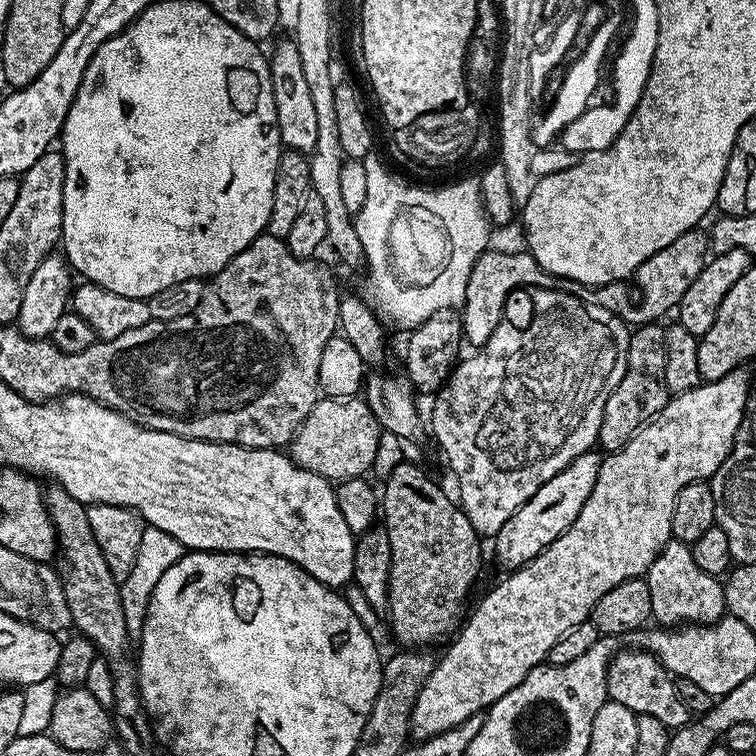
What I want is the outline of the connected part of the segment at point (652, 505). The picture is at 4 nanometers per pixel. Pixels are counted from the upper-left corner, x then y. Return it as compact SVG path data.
M744 370L702 382L694 390L673 395L656 419L649 420L629 444L607 453L600 461L594 490L590 490L590 498L586 498L586 506L582 506L578 518L574 518L571 526L549 548L542 550L542 554L524 567L509 571L505 575L508 577L501 584L494 585L492 592L481 598L476 609L471 609L466 623L451 641L453 644L445 650L444 657L441 655L437 659L435 670L430 678L426 678L414 702L412 722L418 722L422 730L445 732L466 722L466 718L491 708L502 694L514 690L514 686L518 686L532 668L545 663L549 659L548 651L571 628L591 617L598 598L602 598L606 590L614 590L618 582L643 577L645 572L640 569L640 552L654 554L662 542L670 542L666 534L672 534L670 518L674 518L674 502L682 486L690 486L690 482L699 480L711 481L722 462L726 462L742 426L744 412L748 409L749 391Z

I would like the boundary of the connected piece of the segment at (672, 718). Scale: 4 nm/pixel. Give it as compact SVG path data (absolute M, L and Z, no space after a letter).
M635 646L617 651L608 664L608 700L626 706L637 716L658 718L665 728L675 730L689 723L688 707L676 692L676 680L660 665L660 659Z

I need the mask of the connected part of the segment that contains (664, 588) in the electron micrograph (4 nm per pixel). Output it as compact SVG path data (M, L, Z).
M668 543L648 567L646 579L650 586L652 620L657 625L712 624L725 615L723 583L695 564L689 545Z

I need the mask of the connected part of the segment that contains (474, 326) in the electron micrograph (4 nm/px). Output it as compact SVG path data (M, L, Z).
M487 250L477 258L475 264L470 267L467 275L464 303L460 312L460 321L464 328L465 341L471 347L477 348L485 344L494 334L504 319L504 308L508 297L518 288L540 288L540 272L542 268L533 258L532 254L521 252L493 252Z

